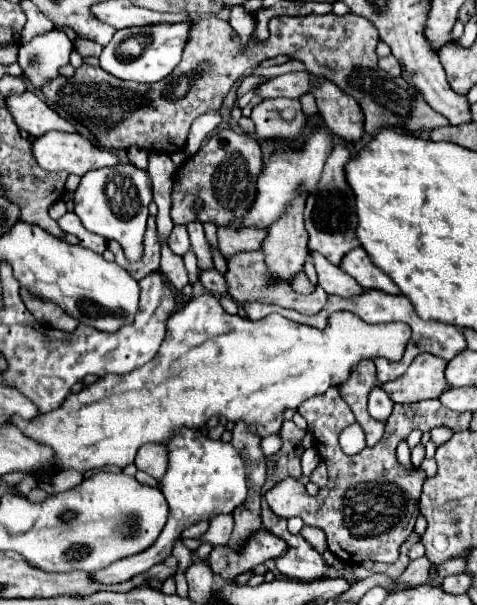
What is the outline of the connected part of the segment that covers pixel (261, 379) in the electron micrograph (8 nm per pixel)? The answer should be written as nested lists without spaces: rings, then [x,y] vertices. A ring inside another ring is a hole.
[[[201,294],[191,298],[167,320],[165,340],[149,364],[125,376],[103,376],[95,384],[85,386],[79,394],[69,394],[61,408],[39,414],[33,420],[21,420],[17,426],[25,436],[55,450],[55,464],[59,470],[75,468],[79,472],[133,464],[135,454],[143,444],[165,442],[181,426],[199,430],[211,416],[225,416],[231,422],[245,418],[251,432],[269,436],[279,432],[287,408],[297,408],[307,398],[323,394],[329,386],[343,384],[349,378],[353,364],[363,358],[369,360],[383,356],[393,362],[401,360],[409,336],[411,332],[407,324],[367,324],[351,312],[335,312],[325,330],[295,324],[279,314],[253,322],[249,318],[227,314],[219,304],[219,298],[213,294]]]

